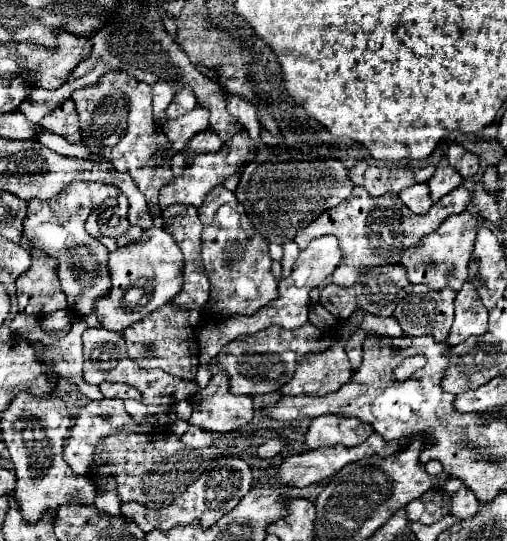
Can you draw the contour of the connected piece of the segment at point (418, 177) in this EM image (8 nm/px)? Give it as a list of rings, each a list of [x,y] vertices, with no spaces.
[[[358,161],[350,171],[348,177],[354,185],[366,187],[372,197],[380,197],[384,193],[400,193],[406,187],[416,183],[424,183],[434,175],[434,167],[424,169],[404,169],[404,167],[374,167],[366,161]]]

